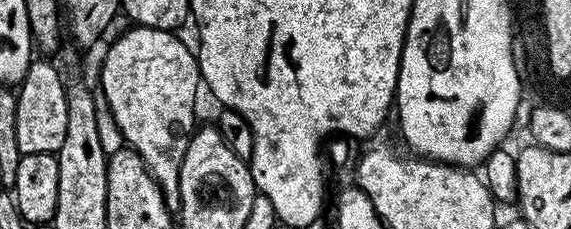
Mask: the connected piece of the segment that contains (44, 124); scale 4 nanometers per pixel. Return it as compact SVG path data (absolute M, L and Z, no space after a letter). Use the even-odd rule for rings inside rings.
M37 58L28 66L26 77L18 85L16 112L18 113L17 136L21 155L30 153L56 153L66 136L67 99L64 77L55 62Z

